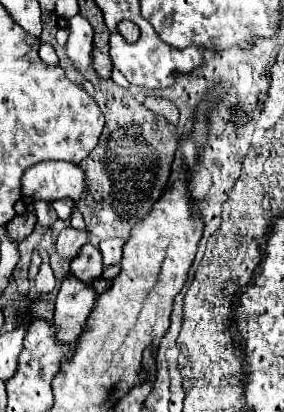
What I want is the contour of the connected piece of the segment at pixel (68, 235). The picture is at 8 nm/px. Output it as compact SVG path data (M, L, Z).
M66 227L58 233L56 239L56 251L62 257L70 257L74 259L78 255L78 249L88 241L88 231L86 229L74 229L74 227Z

